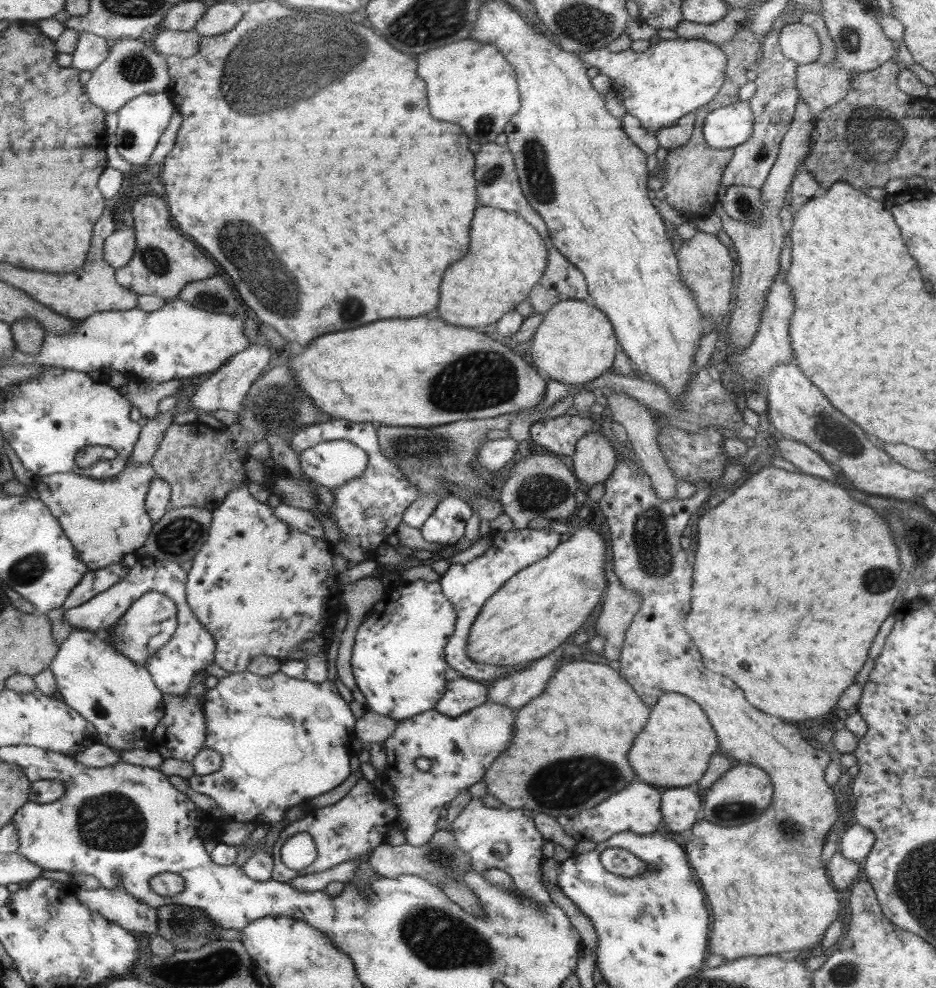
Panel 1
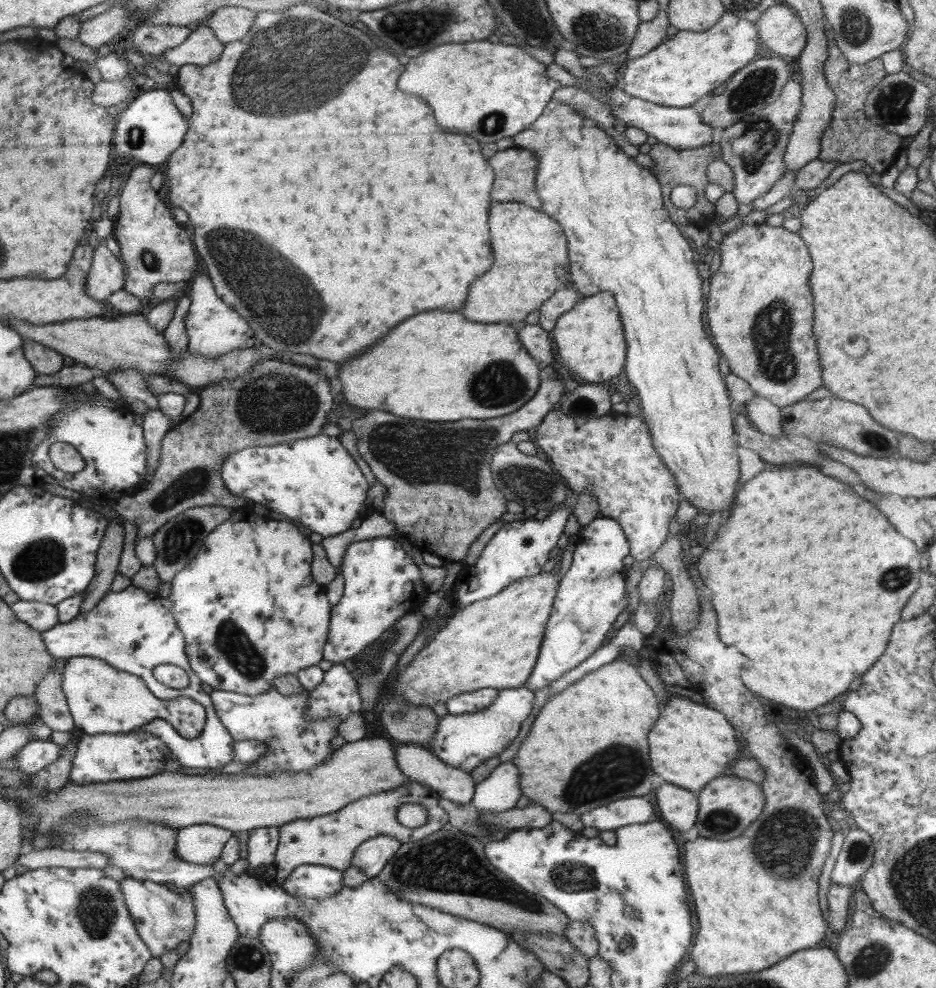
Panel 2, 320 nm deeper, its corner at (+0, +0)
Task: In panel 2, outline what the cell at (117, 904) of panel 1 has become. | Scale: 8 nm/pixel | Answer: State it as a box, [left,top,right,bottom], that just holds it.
[119,877,197,958]

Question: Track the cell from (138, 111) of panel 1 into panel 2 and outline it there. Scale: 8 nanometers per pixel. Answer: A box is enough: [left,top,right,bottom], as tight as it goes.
[113,89,188,167]

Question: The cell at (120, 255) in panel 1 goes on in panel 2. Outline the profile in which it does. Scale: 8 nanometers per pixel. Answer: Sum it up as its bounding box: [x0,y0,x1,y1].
[86,243,124,300]

